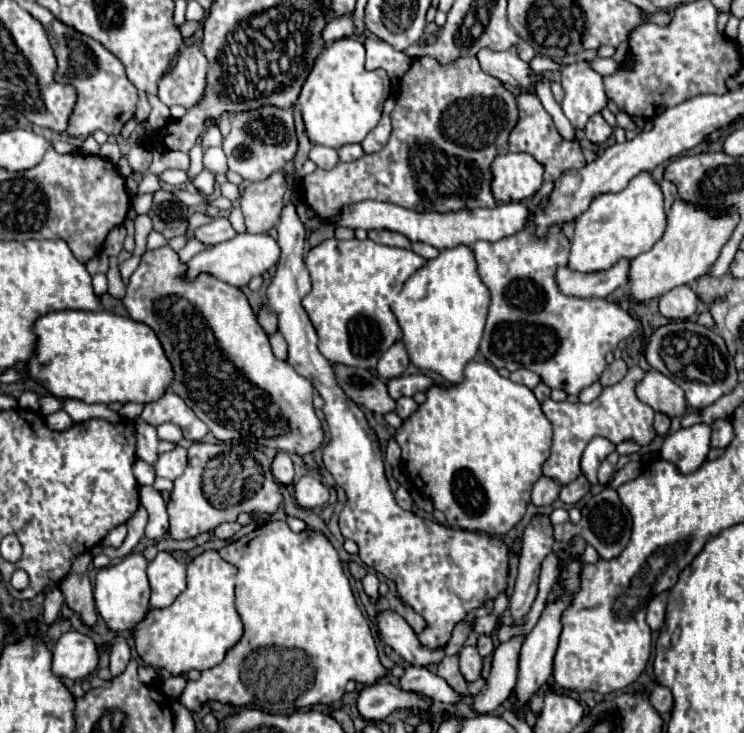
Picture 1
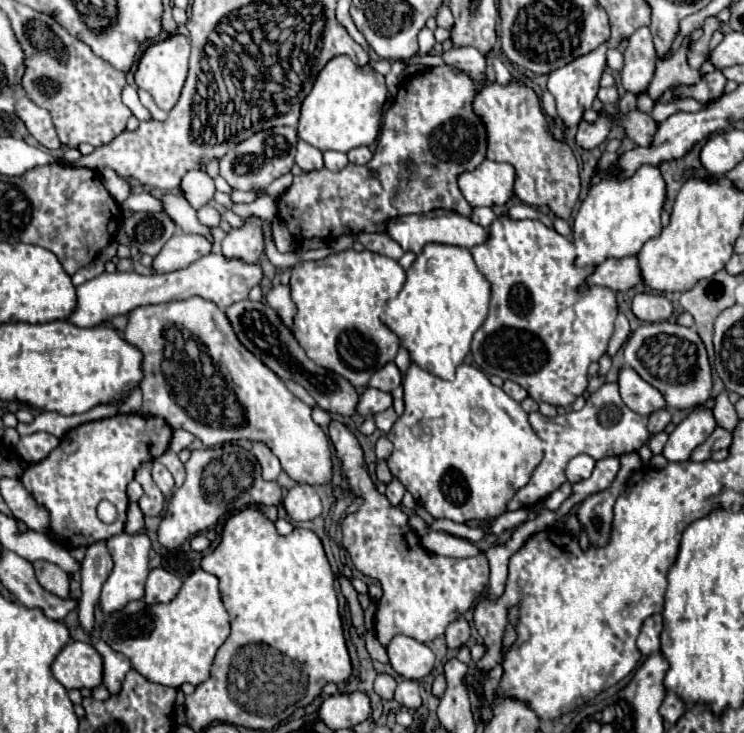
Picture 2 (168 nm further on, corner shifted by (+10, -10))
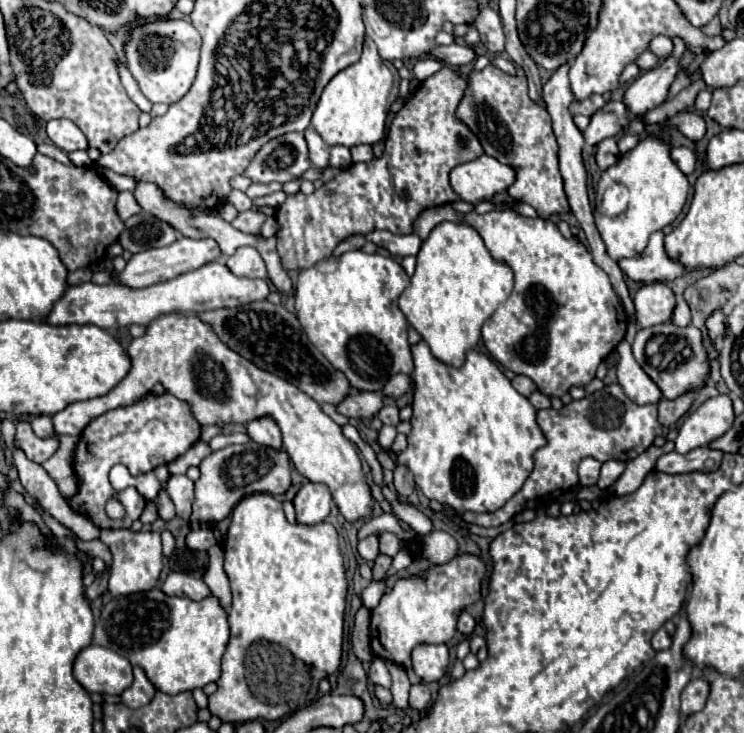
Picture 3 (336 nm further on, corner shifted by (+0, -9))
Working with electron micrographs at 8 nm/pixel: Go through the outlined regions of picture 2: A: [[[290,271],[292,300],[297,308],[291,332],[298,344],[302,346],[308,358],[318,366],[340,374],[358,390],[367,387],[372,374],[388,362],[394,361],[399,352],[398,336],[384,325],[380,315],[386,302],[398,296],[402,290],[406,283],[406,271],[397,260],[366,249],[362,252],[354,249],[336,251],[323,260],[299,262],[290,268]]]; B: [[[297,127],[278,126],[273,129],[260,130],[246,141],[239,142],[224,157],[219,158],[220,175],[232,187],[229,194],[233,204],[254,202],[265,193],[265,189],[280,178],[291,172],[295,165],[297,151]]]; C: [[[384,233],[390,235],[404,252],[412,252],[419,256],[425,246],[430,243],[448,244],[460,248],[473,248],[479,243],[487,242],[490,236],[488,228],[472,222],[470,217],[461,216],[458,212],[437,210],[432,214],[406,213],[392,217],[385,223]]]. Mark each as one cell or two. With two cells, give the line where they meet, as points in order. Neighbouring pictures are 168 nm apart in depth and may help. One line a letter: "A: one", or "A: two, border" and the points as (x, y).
A: one
B: two, border (232, 189), (246, 191), (264, 190)
C: one

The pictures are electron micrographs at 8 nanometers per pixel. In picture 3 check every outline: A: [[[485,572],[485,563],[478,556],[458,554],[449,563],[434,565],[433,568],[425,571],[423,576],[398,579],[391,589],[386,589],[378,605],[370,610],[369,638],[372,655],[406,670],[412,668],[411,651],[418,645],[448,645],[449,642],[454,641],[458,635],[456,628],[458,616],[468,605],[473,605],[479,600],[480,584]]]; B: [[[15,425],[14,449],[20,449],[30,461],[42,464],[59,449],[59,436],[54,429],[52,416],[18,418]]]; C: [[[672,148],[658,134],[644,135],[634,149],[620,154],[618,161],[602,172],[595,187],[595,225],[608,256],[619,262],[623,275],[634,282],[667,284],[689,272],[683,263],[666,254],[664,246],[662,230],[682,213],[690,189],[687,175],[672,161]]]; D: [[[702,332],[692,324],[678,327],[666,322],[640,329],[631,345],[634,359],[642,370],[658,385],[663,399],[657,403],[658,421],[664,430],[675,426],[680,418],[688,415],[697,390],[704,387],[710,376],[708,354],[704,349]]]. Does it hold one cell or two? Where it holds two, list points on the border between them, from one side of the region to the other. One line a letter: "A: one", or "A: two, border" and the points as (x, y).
A: one
B: two, border (30, 419), (30, 426), (38, 436), (56, 436)
C: two, border (661, 231), (654, 232), (638, 254), (621, 258), (619, 261)
D: two, border (696, 390), (687, 390), (671, 399), (663, 398)

